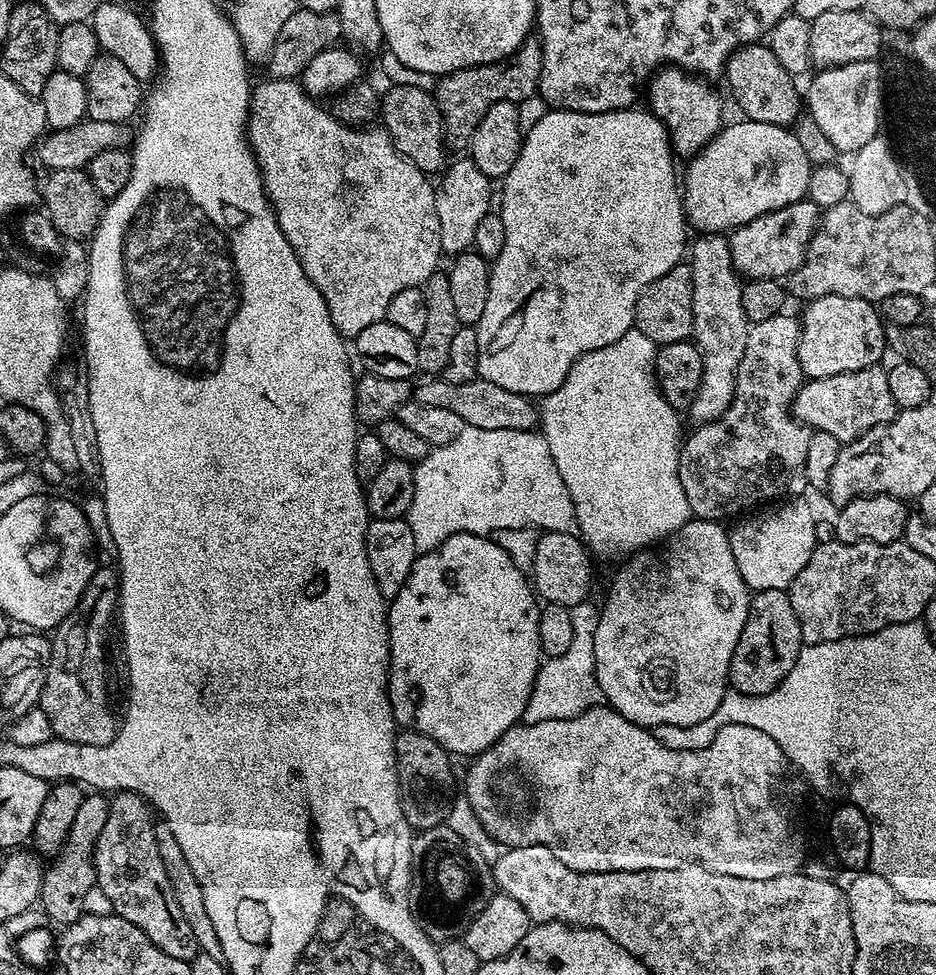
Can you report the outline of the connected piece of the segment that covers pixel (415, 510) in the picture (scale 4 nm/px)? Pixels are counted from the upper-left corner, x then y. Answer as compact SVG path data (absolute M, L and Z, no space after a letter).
M465 426L454 442L441 444L429 451L425 460L415 465L414 502L406 517L410 530L414 530L414 546L417 553L433 552L446 538L469 532L491 537L498 530L535 528L544 532L561 532L577 535L574 502L558 466L554 466L554 454L539 431L478 430Z

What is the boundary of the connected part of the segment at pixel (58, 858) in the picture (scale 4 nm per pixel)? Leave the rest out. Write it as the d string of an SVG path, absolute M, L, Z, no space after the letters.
M85 795L82 806L78 806L74 823L70 825L70 834L66 834L66 842L45 867L38 904L53 925L67 926L73 924L79 916L85 915L84 903L96 888L94 850L98 842L98 834L102 834L102 826L106 826L107 813L108 800L103 795Z

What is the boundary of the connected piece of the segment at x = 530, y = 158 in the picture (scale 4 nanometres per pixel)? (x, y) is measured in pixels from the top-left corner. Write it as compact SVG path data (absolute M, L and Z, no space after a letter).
M635 107L625 108L619 112L565 112L549 110L532 128L523 133L520 153L510 166L510 170L502 178L504 193L498 196L498 214L502 218L502 226L506 226L506 246L502 246L502 254L491 265L490 295L486 297L486 310L482 310L482 318L475 324L478 338L478 376L486 382L494 382L494 386L503 386L514 394L522 394L529 398L549 396L570 374L570 366L582 358L590 350L602 350L602 346L610 346L610 342L618 342L636 323L636 303L640 293L662 274L674 270L676 264L685 259L686 249L690 244L688 236L690 225L684 215L682 188L678 183L677 161L674 159L672 142L668 138L668 127L651 111L636 112Z

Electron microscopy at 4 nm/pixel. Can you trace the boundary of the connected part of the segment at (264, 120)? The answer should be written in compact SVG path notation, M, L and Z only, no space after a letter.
M264 78L260 85L253 87L248 102L248 122L246 135L252 153L256 155L256 165L260 167L260 176L264 180L264 188L268 192L268 200L276 211L276 221L286 234L286 242L296 252L302 270L314 286L322 294L326 306L330 310L330 318L337 332L345 338L354 338L366 330L366 326L374 326L374 322L385 319L394 294L407 288L419 288L441 267L440 235L438 234L438 210L436 209L436 188L429 177L418 166L400 155L400 151L392 145L390 134L383 126L365 126L361 129L351 128L349 124L338 122L332 117L327 107L319 108L317 101L305 92L303 85L295 79L274 80Z

